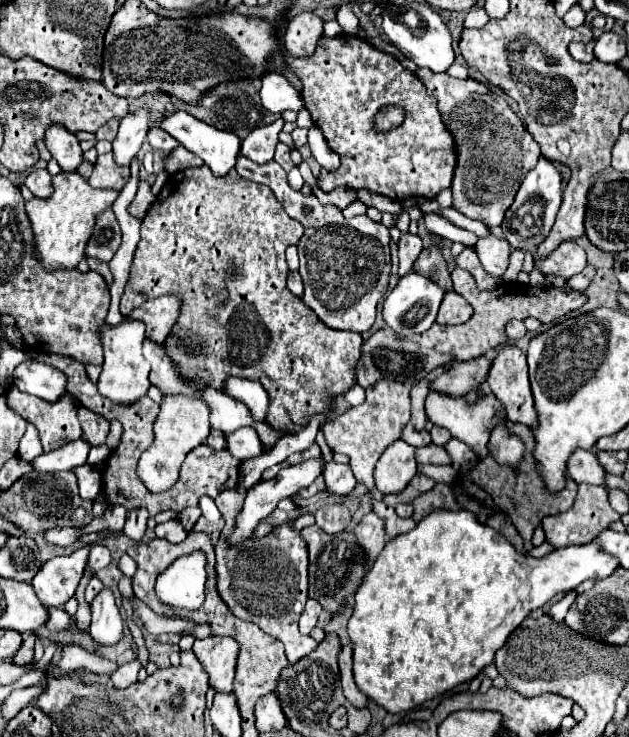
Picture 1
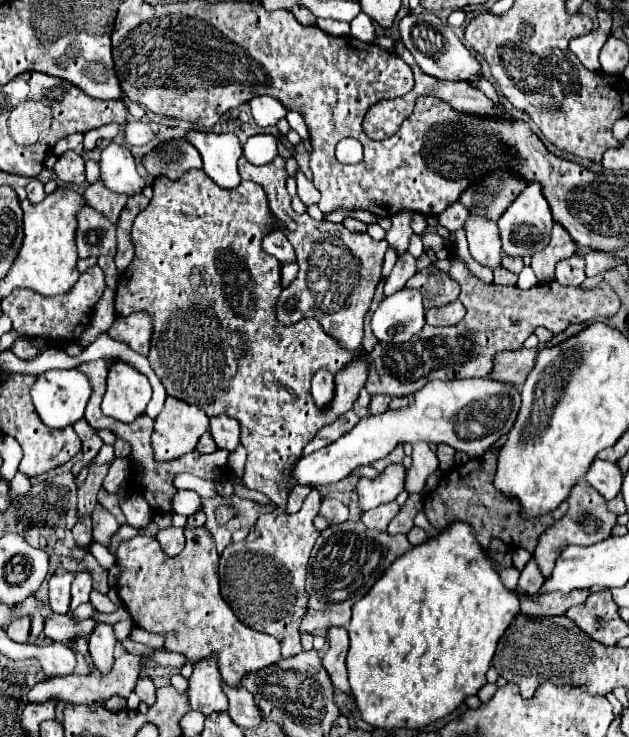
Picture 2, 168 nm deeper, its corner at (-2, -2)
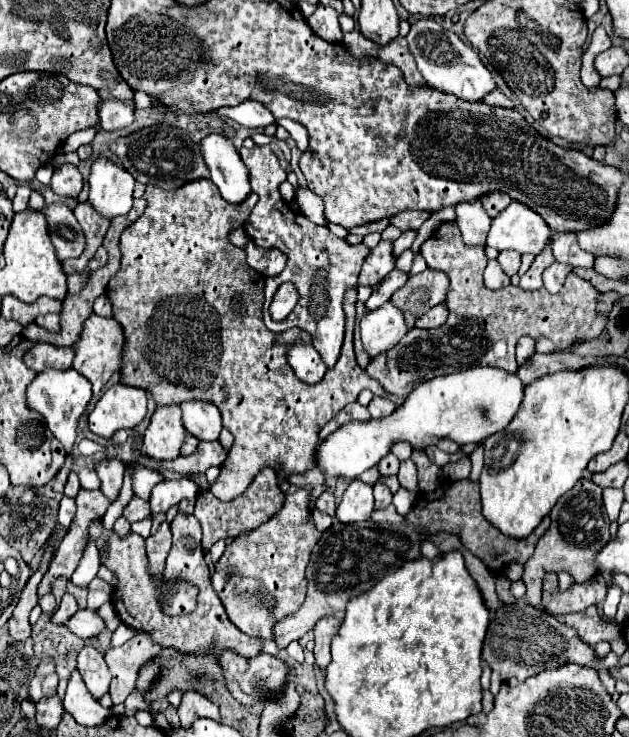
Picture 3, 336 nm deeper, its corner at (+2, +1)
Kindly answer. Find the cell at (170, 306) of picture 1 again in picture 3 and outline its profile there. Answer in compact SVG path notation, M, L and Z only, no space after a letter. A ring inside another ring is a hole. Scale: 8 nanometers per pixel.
M91 314L87 318L87 322L83 322L83 330L79 334L79 340L73 344L73 350L75 350L73 368L93 384L93 394L99 394L99 390L107 384L111 374L119 370L123 344L125 344L125 338L123 338L123 330L117 320Z

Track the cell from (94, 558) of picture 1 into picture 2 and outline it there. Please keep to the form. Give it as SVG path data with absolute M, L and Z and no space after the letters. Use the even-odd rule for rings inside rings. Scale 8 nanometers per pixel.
M83 569L81 573L77 573L77 579L75 579L75 581L73 581L73 585L71 585L71 611L73 611L77 605L81 605L81 603L87 603L87 601L89 601L91 583L93 583L91 571Z

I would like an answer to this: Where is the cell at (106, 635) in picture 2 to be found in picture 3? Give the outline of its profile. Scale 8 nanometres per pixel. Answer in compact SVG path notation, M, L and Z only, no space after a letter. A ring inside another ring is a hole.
M85 646L77 656L77 670L93 698L101 698L109 692L111 672L107 670L107 662L99 650L93 646Z

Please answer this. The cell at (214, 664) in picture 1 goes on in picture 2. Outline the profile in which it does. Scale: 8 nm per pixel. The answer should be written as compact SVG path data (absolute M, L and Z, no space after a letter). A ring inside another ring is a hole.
M217 657L195 661L193 675L189 677L189 703L191 709L211 715L213 711L227 711L227 695L223 693L223 679L219 677Z

